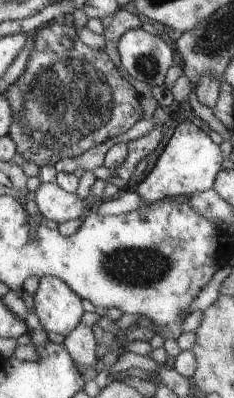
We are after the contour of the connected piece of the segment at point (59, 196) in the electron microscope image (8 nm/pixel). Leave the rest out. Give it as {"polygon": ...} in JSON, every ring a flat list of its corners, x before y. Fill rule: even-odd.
{"polygon":[[42,183,41,187,30,195,28,204,39,211,46,221,58,224,79,219,85,210,85,202,76,193,69,193,54,183]]}

